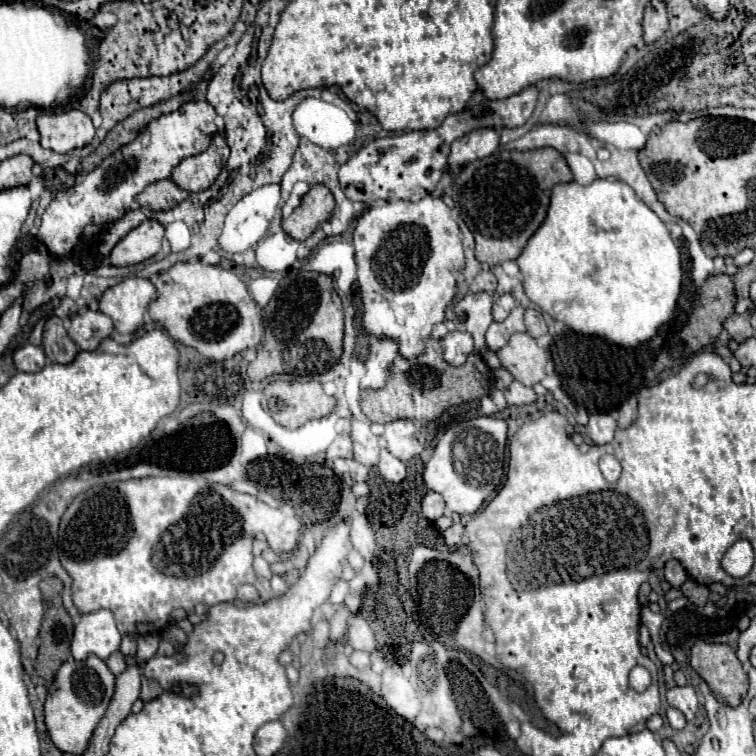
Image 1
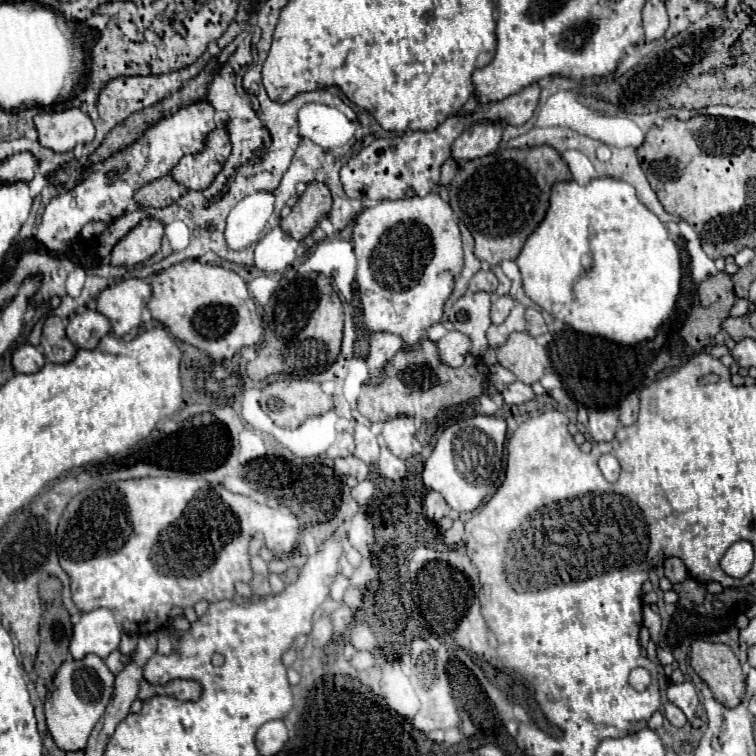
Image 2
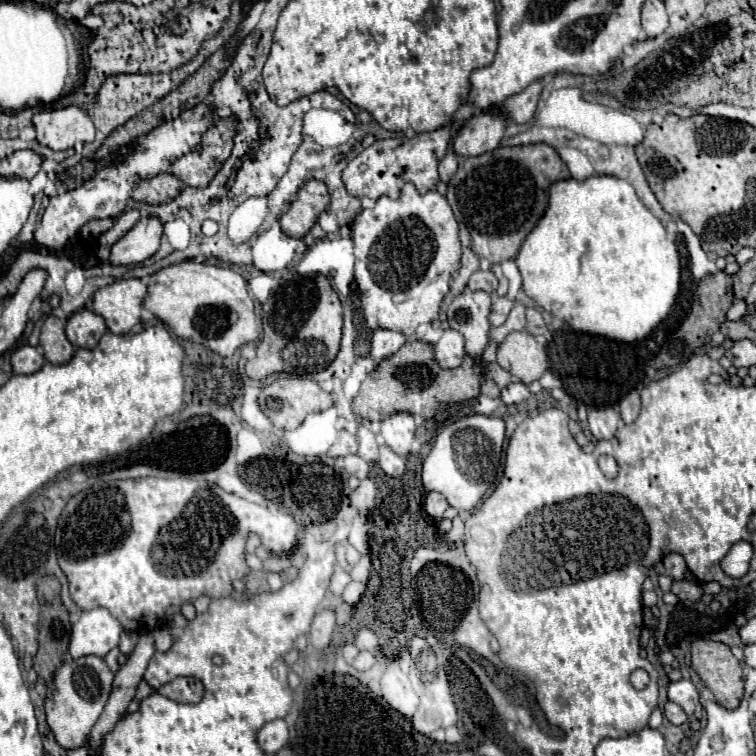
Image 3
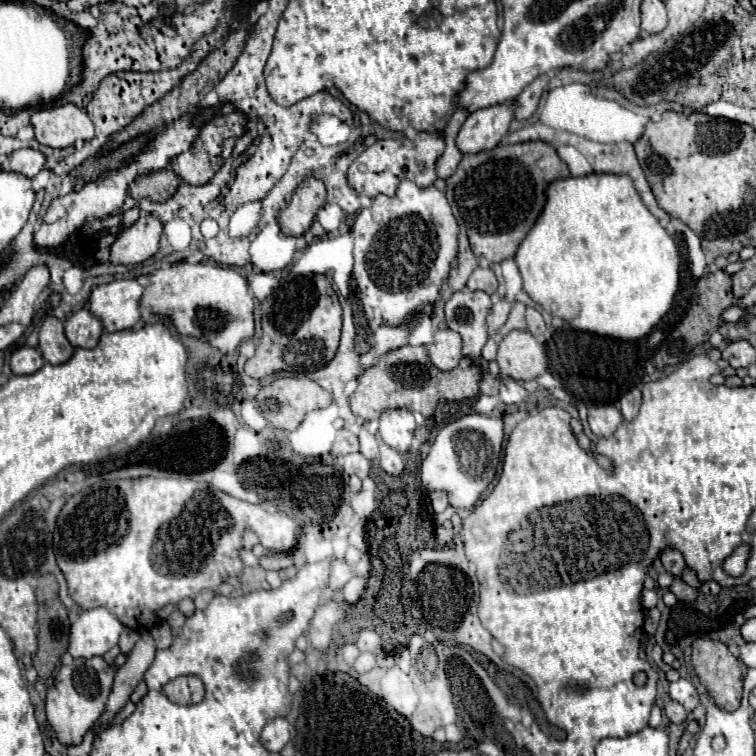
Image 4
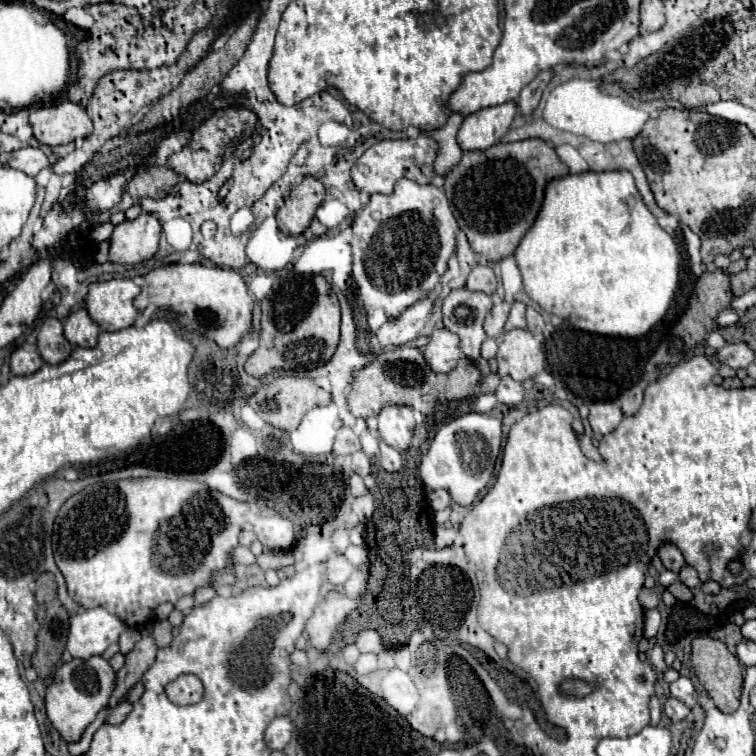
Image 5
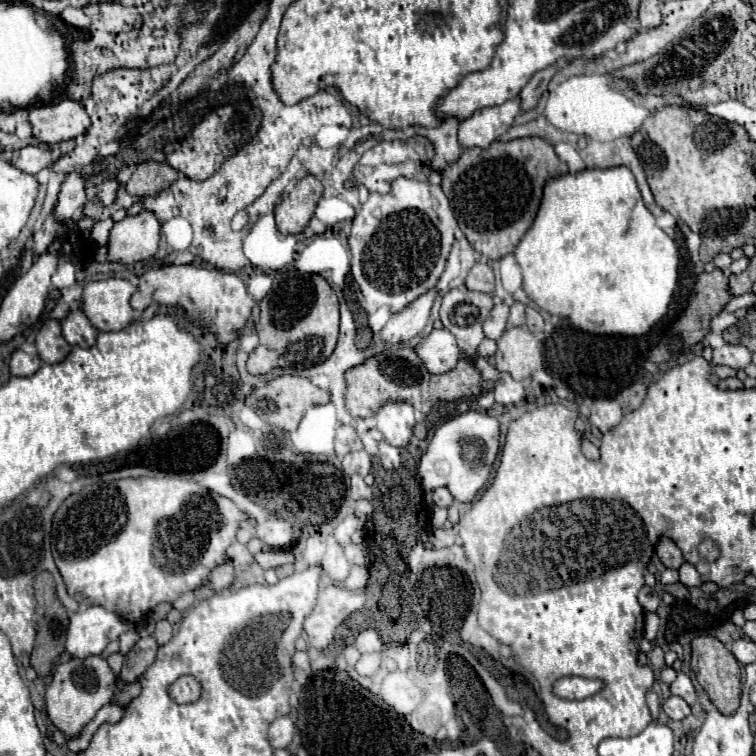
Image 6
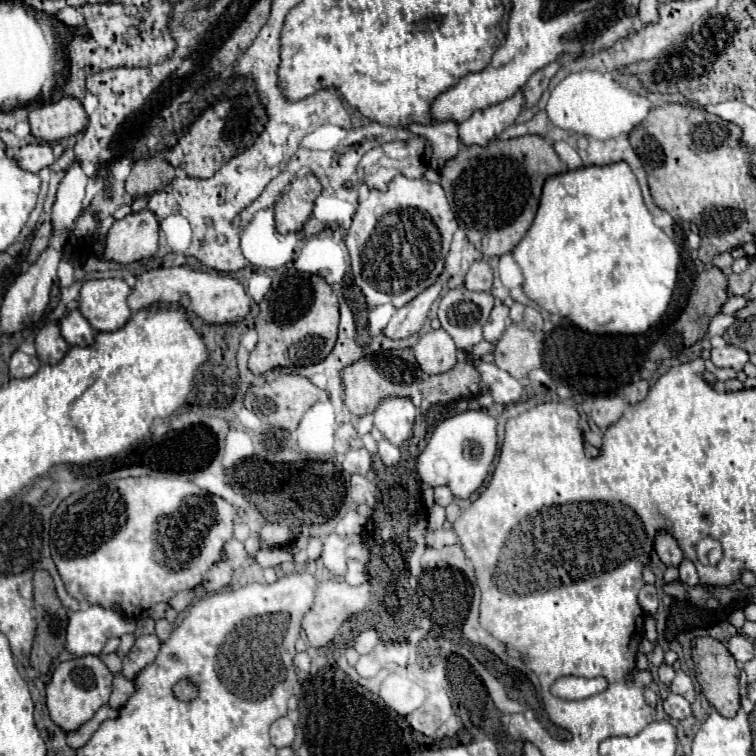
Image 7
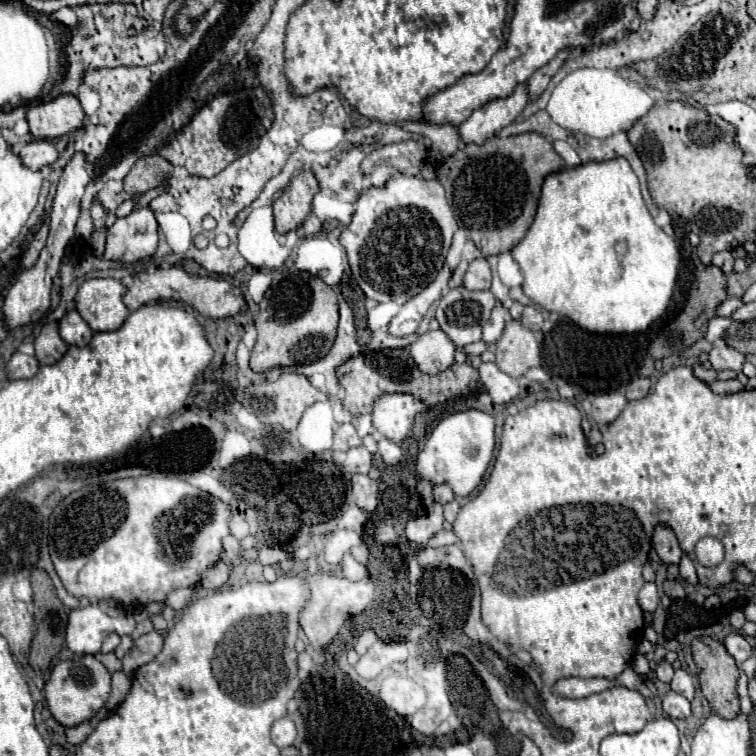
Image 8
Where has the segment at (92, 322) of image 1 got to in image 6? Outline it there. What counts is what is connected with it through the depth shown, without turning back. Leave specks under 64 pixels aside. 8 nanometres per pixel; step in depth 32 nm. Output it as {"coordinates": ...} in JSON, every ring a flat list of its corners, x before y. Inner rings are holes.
{"coordinates":[[74,310,62,320,62,336,72,346,90,348,92,344,96,344,96,334,98,330,88,322,82,310]]}

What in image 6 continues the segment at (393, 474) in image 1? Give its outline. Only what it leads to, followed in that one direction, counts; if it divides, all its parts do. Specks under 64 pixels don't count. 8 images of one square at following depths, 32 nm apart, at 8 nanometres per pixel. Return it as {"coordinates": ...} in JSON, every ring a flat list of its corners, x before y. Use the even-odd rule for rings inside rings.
{"coordinates":[[382,440,380,442,380,462,384,468,398,468,400,466,400,450]]}

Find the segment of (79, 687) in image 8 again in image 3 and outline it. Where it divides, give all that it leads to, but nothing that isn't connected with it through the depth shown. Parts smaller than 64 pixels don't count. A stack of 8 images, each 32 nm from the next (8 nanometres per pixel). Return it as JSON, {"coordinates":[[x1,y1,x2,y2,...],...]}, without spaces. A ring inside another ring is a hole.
{"coordinates":[[98,656,78,658,72,664,62,664,54,676,54,690,46,696,46,718,62,748,78,748,88,738,92,726,104,710,112,690,114,674]]}

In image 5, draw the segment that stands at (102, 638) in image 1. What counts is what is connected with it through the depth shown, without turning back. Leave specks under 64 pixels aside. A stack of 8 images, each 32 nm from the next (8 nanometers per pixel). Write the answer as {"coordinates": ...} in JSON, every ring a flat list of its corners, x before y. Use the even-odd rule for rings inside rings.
{"coordinates":[[84,608,70,618,66,650,74,658,102,654,128,626,106,608]]}

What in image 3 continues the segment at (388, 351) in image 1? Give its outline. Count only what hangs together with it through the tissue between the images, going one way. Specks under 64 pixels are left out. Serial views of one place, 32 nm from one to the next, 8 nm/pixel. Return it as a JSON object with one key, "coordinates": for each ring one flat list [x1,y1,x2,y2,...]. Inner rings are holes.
{"coordinates":[[378,328,378,330,374,330,374,336,372,336,372,356,376,362,380,362,382,358,386,358,386,356,394,354,398,348,402,348,406,342,408,340,406,340,404,332]]}

